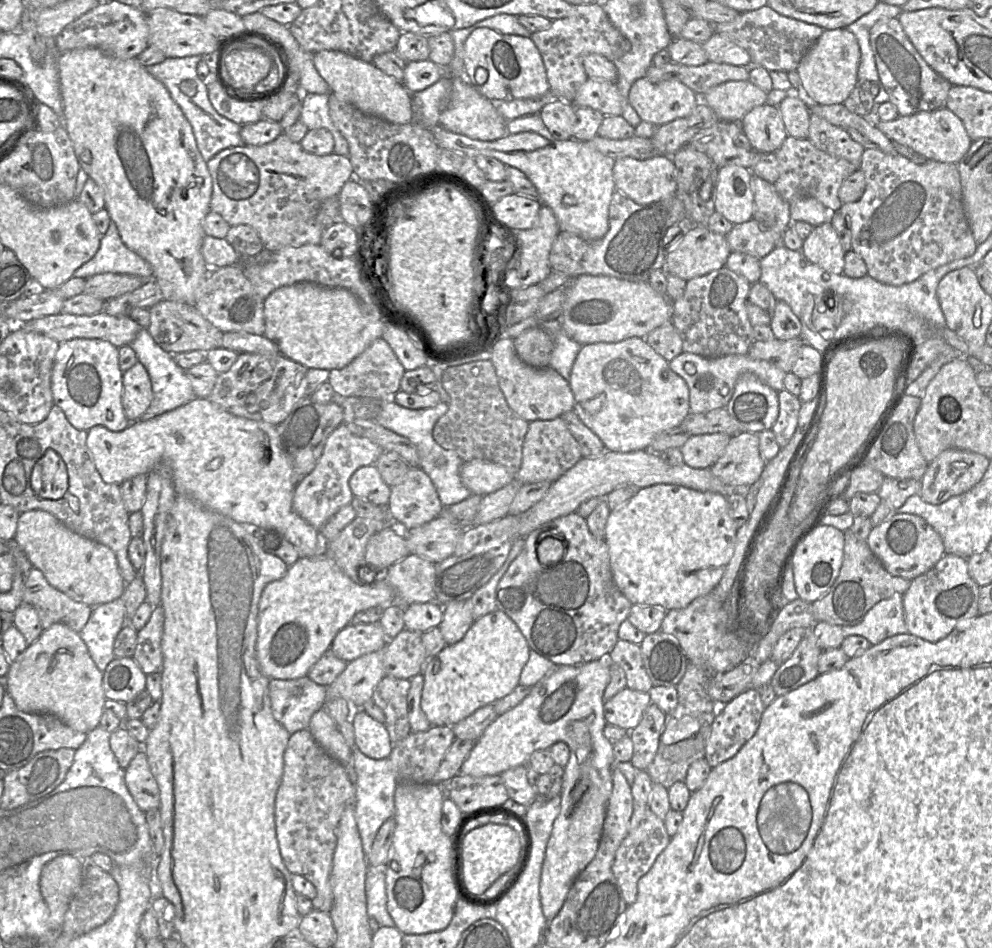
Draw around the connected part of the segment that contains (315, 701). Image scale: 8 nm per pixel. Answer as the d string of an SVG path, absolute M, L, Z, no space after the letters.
M308 676L292 680L270 679L269 696L274 718L292 735L308 729L313 714L325 709L327 687L315 683Z

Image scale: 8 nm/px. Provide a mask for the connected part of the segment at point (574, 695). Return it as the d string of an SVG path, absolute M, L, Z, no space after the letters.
M607 658L600 659L596 661L591 661L579 665L568 665L568 666L555 666L552 671L550 671L539 683L531 687L530 693L523 699L521 703L519 703L516 707L508 710L504 714L498 716L483 732L481 737L474 743L474 746L463 762L460 770L460 774L469 775L472 777L485 777L485 776L494 776L501 775L506 770L511 768L515 768L517 766L528 765L528 761L530 756L537 750L550 749L553 744L556 742L562 741L565 742L570 750L569 761L564 767L564 774L562 776L562 792L561 792L561 808L559 815L555 819L553 823L552 832L547 843L544 862L542 866L541 872L541 880L540 880L540 900L541 906L543 910L543 914L548 921L554 919L559 911L561 910L568 892L573 885L574 881L578 877L578 875L587 867L587 865L594 859L599 843L601 840L603 823L606 816L606 810L609 798L612 793L612 771L615 766L615 759L613 755L613 745L608 741L608 739L604 736L604 728L607 725L605 717L604 717L604 691L610 681L610 662Z

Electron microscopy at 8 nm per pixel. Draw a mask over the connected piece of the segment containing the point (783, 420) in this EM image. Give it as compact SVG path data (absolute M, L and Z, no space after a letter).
M786 389L778 392L778 399L779 414L771 430L778 445L783 448L788 444L796 430L802 402Z

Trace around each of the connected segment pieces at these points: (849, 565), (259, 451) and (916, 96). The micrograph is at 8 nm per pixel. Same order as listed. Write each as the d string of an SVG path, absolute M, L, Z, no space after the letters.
M851 529L843 532L844 557L839 575L828 592L812 602L812 612L817 622L853 626L858 624L879 601L895 594L904 594L909 589L911 580L891 575L874 555L866 541L859 540Z
M195 398L155 418L131 422L123 431L114 432L104 426L94 426L87 431L86 446L105 483L121 485L136 475L148 475L154 467L164 464L172 471L173 487L178 496L190 498L239 524L273 528L296 547L301 557L327 553L327 544L321 539L319 531L293 509L294 490L298 482L281 446L277 427L270 423L235 416L207 398Z
M898 18L876 22L870 31L870 45L880 80L889 95L889 101L895 105L899 115L908 116L946 108L952 84L926 63L904 32Z

